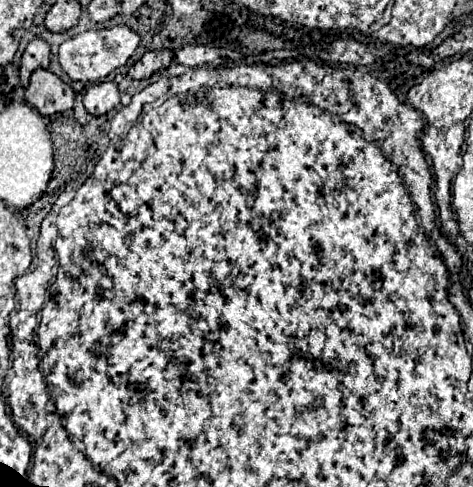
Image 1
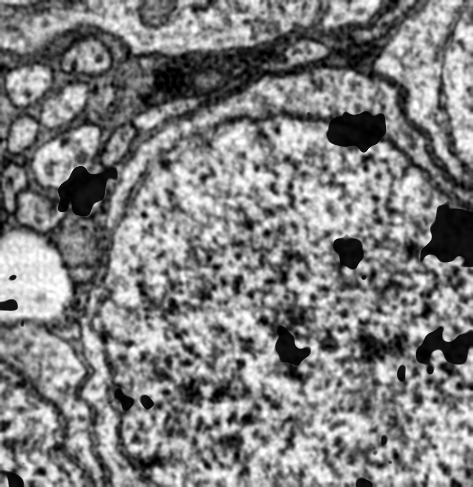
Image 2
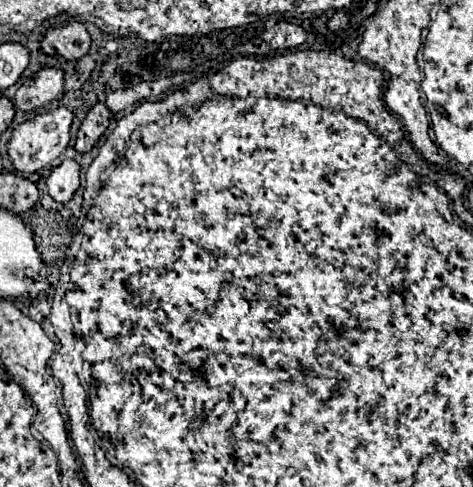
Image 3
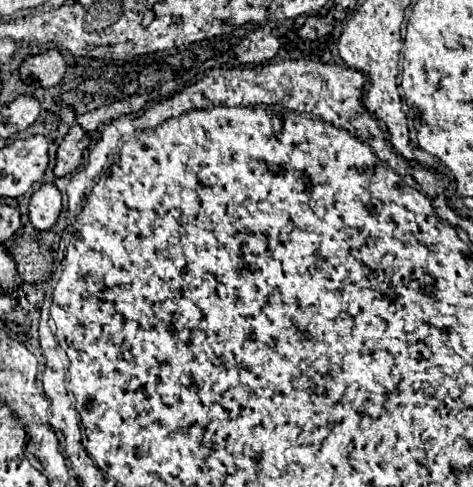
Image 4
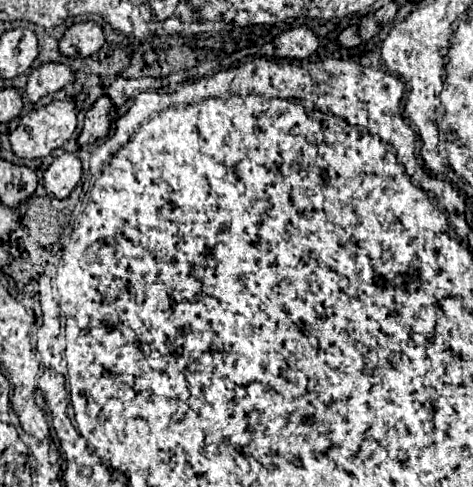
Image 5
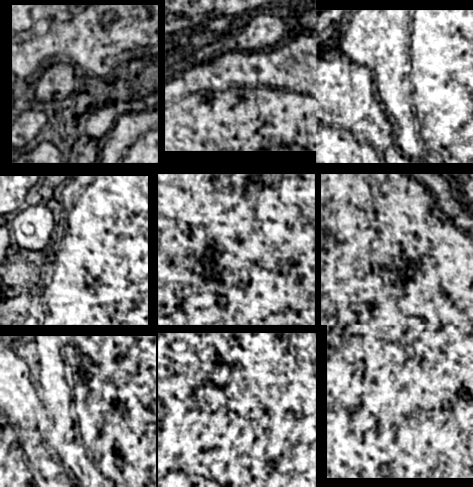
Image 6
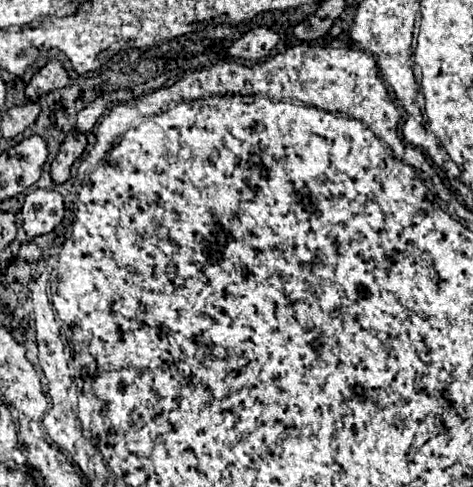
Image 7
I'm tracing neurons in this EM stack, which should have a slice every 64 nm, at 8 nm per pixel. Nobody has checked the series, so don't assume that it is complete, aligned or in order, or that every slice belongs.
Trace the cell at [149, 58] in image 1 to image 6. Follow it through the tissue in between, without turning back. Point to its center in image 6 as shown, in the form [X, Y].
[83, 155]

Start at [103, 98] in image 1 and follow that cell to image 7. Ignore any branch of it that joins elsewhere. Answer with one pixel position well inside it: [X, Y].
[43, 209]

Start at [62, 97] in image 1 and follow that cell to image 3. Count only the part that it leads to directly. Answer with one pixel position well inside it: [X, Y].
[17, 195]

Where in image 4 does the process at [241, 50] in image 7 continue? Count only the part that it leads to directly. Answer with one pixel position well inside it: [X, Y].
[258, 48]

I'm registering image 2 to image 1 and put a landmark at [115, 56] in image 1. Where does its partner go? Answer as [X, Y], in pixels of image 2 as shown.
[85, 145]

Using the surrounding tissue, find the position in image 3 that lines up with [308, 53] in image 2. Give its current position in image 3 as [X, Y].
[286, 35]

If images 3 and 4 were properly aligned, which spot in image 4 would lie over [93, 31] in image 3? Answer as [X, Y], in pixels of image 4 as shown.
[68, 48]

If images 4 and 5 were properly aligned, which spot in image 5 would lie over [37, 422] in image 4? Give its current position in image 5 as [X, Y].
[26, 379]

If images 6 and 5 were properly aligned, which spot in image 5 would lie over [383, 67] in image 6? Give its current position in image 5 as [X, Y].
[420, 78]

